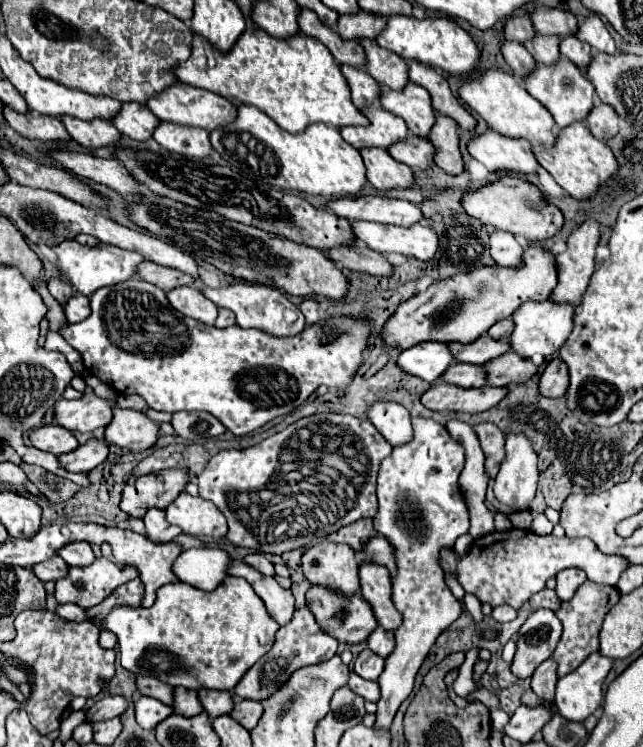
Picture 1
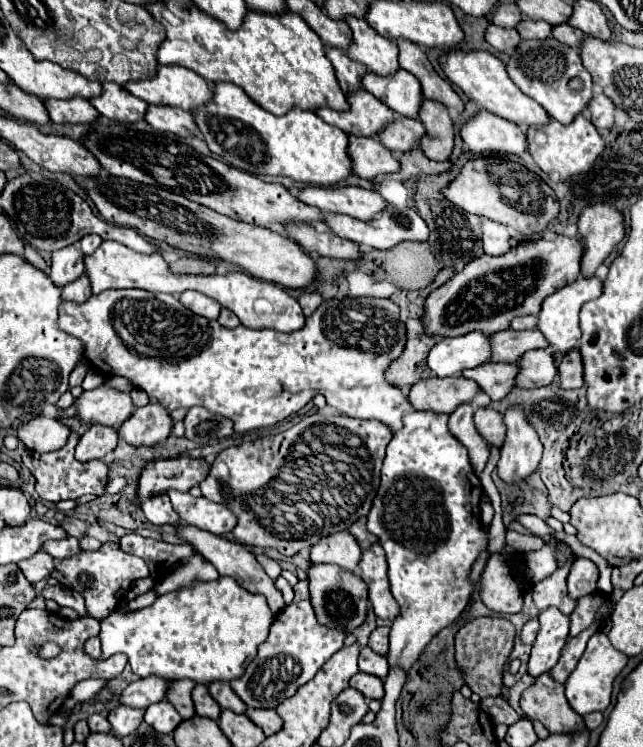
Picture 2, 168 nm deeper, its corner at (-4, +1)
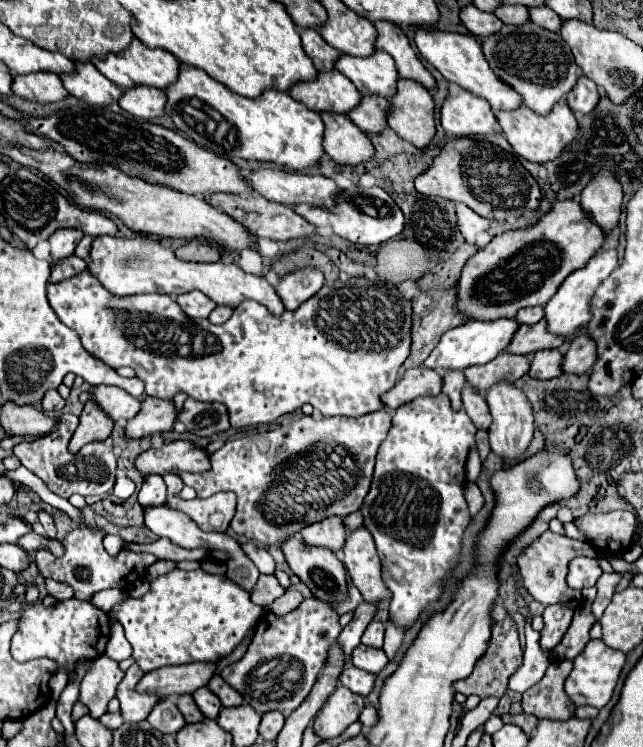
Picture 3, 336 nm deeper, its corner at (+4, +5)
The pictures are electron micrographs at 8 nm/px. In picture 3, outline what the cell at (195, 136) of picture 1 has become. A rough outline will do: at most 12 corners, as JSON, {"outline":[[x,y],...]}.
{"outline":[[147,86],[123,90],[119,106],[143,120],[165,116],[165,92]]}

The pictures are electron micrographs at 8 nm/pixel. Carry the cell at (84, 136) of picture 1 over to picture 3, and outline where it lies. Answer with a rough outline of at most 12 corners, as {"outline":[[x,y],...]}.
{"outline":[[51,72],[15,76],[15,94],[39,104],[69,96]]}

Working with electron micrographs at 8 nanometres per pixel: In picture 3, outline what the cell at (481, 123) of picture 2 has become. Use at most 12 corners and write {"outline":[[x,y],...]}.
{"outline":[[471,92],[447,96],[441,126],[455,138],[503,134]]}

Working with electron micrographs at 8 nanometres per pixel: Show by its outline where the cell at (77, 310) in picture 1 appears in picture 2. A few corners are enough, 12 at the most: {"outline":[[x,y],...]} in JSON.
{"outline":[[87,274],[61,288],[63,300],[85,302],[91,296]]}

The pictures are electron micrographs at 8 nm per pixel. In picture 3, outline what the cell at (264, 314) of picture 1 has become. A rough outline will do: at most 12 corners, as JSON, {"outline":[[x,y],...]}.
{"outline":[[97,236],[87,268],[109,292],[205,292],[273,316],[275,288],[237,264],[183,262],[153,236]]}

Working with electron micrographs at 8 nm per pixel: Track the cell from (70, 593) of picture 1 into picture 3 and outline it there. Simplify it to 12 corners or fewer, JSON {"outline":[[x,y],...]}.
{"outline":[[71,530],[61,558],[35,556],[43,578],[69,584],[91,602],[105,588],[127,590],[157,560],[121,550],[111,556],[103,534]]}

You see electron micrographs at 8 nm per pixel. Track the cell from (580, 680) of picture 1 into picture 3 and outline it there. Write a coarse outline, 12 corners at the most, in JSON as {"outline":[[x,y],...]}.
{"outline":[[589,640],[565,692],[575,706],[603,708],[625,654]]}

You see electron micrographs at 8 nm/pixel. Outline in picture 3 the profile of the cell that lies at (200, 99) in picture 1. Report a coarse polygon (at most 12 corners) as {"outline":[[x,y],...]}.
{"outline":[[145,48],[93,60],[119,88],[165,90],[179,78],[179,60]]}

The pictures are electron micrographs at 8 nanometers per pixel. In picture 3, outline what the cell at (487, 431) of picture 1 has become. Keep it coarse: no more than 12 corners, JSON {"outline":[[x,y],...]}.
{"outline":[[469,384],[463,388],[463,408],[477,428],[491,426],[485,398]]}

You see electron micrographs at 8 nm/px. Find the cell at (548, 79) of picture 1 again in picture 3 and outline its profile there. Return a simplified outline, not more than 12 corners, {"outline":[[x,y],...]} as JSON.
{"outline":[[533,22],[483,40],[491,70],[549,114],[579,80],[561,34]]}

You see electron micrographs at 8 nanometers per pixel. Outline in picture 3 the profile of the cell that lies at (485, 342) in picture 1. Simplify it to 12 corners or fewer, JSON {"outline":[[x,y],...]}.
{"outline":[[545,320],[519,326],[509,354],[559,348],[565,338],[549,334]]}

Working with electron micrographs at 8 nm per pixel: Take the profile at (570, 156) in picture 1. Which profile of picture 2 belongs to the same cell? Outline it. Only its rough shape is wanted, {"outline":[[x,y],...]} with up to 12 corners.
{"outline":[[583,112],[567,126],[527,128],[529,154],[561,180],[587,172],[605,150]]}

